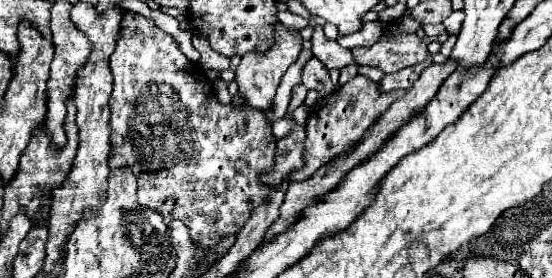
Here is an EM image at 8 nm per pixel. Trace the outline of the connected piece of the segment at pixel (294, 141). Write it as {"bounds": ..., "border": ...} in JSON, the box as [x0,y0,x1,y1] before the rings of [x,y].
{"bounds":[268,126,306,188],"border":[[[296,126],[292,134],[284,136],[282,140],[278,140],[276,164],[274,164],[274,170],[268,176],[268,182],[272,182],[274,188],[280,188],[284,184],[284,180],[294,170],[302,168],[304,140],[306,140],[306,128],[304,126]]]}

